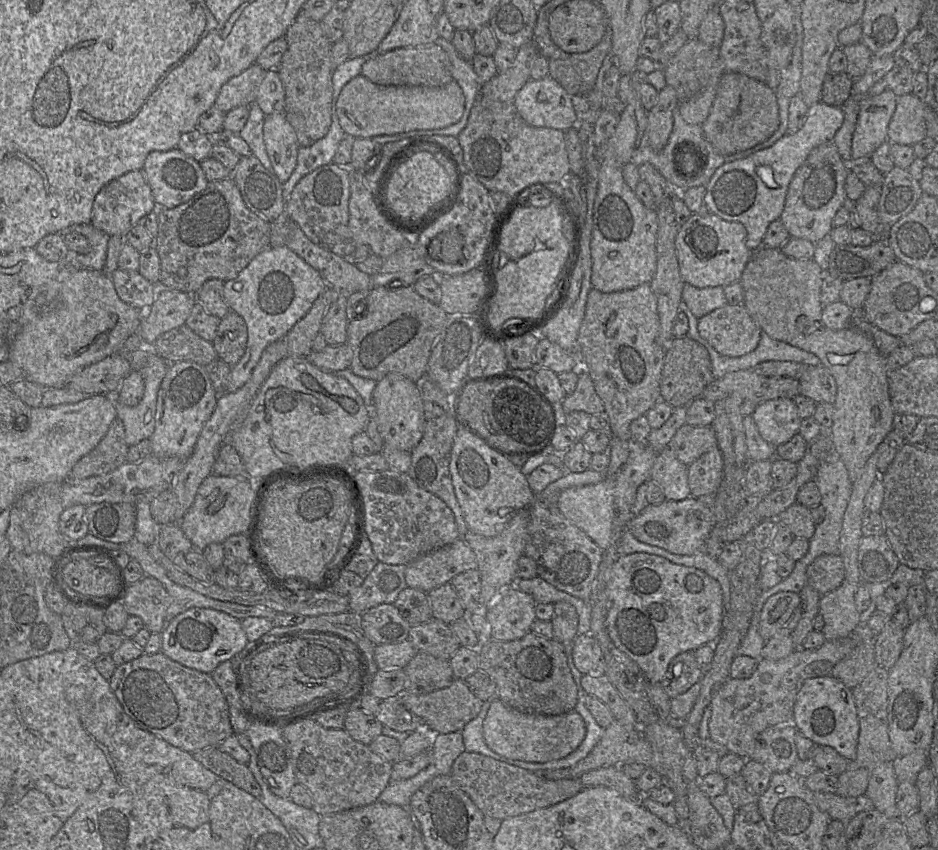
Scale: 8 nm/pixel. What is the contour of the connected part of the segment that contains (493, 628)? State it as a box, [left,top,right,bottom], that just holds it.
[485,586,538,641]

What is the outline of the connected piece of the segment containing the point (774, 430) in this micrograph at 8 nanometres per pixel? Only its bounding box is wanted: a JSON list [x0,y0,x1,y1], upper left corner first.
[751,397,800,445]

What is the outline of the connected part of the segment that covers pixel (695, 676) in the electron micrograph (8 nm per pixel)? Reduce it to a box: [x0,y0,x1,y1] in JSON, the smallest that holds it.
[663,651,701,696]

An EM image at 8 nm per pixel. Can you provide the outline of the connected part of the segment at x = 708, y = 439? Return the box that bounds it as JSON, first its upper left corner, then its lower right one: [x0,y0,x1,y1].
[670,423,718,463]

